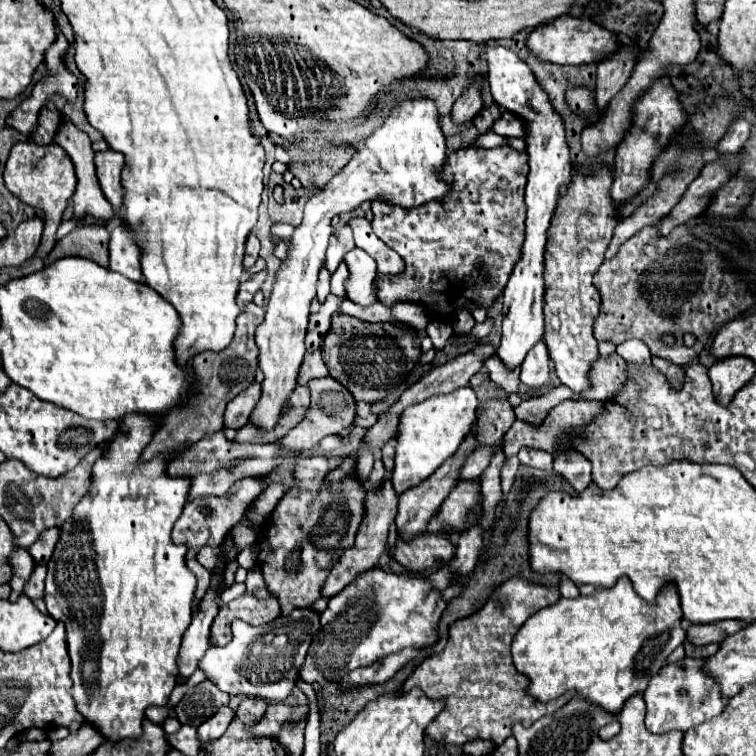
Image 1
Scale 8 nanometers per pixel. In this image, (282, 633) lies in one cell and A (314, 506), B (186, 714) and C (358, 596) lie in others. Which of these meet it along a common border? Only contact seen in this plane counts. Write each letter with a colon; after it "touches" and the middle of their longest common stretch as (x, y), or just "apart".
A: touches (295, 609)
B: touches (218, 687)
C: touches (310, 645)

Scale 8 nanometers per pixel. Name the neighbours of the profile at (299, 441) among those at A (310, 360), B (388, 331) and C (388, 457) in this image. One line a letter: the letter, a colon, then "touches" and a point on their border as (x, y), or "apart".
A: touches (317, 378)
B: touches (344, 386)
C: apart

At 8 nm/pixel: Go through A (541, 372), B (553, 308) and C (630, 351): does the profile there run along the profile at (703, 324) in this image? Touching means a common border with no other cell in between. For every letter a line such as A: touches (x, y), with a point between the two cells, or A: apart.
A: apart
B: touches (600, 299)
C: touches (639, 340)

